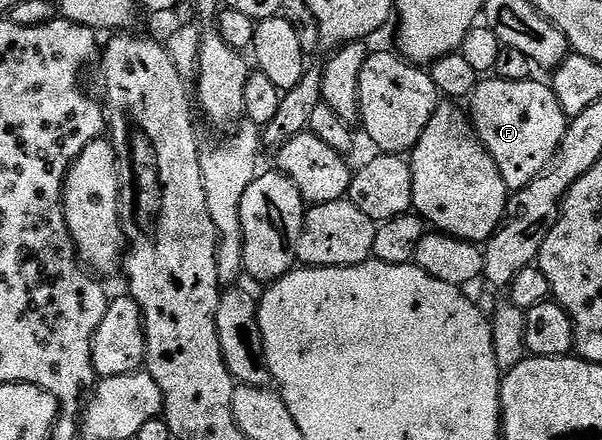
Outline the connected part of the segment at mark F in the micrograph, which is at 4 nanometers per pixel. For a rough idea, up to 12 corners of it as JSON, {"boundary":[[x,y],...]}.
{"boundary":[[539,79],[477,84],[472,126],[509,191],[551,166],[570,120]]}

